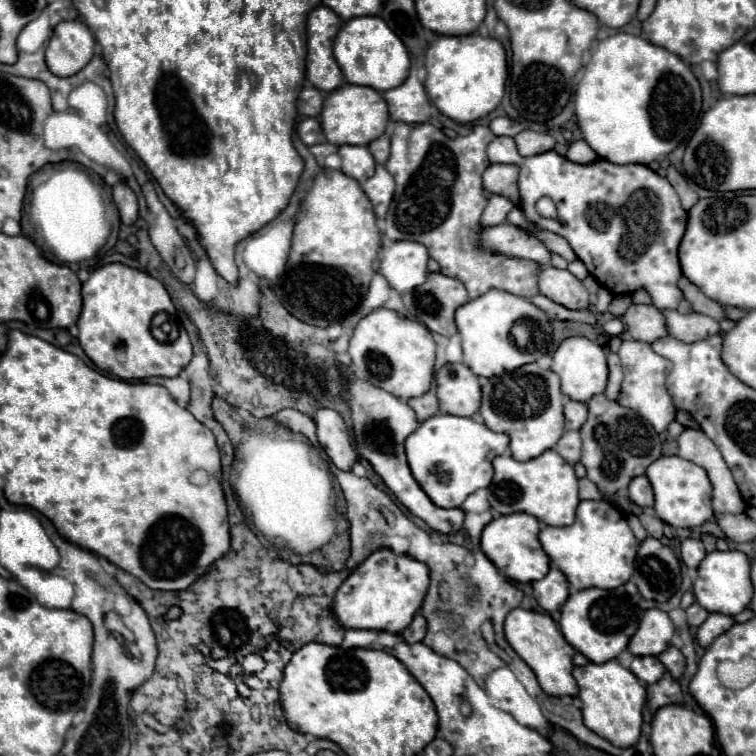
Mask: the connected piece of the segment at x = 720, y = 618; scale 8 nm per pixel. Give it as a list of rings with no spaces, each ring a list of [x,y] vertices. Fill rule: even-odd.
[[[709,614],[709,618],[699,626],[699,632],[697,632],[697,642],[707,648],[717,636],[721,636],[721,632],[727,632],[731,626],[735,624],[735,618],[733,616],[727,616],[727,614]]]

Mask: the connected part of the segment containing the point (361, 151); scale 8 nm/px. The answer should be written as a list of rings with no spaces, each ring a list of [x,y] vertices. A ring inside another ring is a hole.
[[[339,146],[339,156],[343,160],[343,172],[359,184],[365,184],[373,176],[375,158],[367,146]]]

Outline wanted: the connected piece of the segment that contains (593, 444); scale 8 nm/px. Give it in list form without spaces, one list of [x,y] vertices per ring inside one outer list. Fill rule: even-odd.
[[[597,394],[589,400],[589,418],[579,430],[583,440],[581,464],[587,468],[587,478],[599,486],[603,494],[625,490],[635,476],[645,474],[653,460],[661,458],[661,440],[655,428],[637,412]]]

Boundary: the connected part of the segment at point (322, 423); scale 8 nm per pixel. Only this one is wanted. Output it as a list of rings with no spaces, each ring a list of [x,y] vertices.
[[[321,408],[315,414],[315,424],[317,424],[317,438],[331,462],[339,468],[349,472],[353,464],[357,462],[355,448],[351,446],[349,438],[349,428],[343,422],[343,418],[329,408]]]

